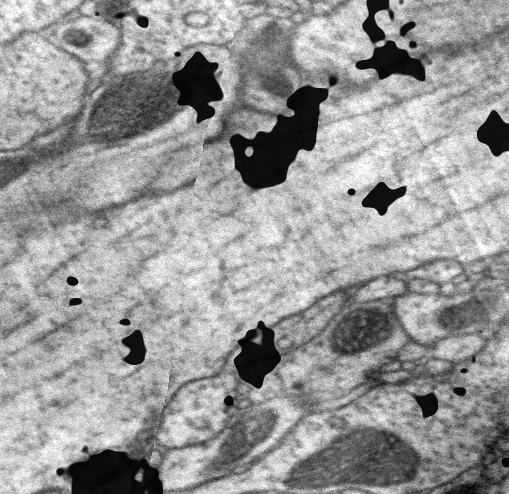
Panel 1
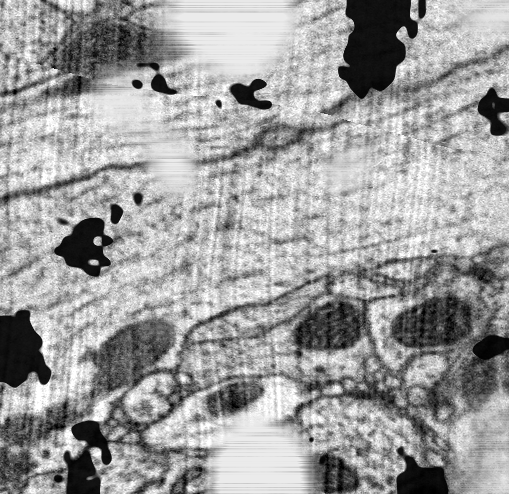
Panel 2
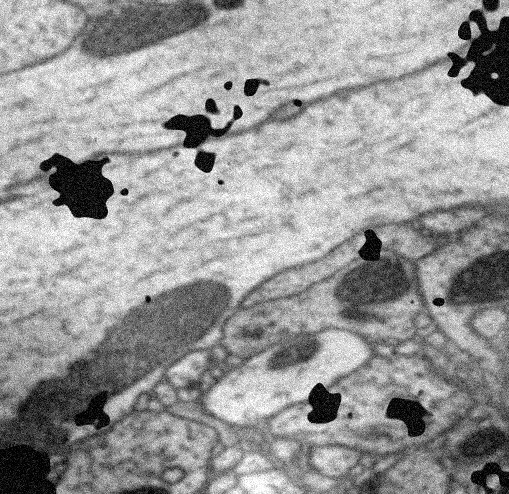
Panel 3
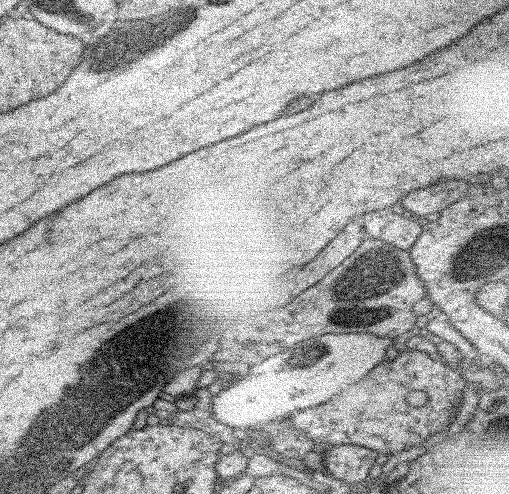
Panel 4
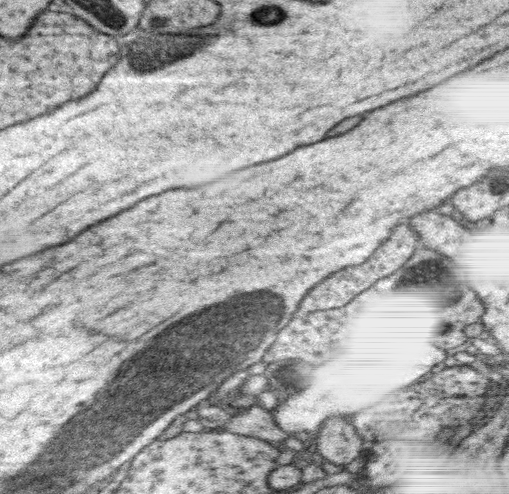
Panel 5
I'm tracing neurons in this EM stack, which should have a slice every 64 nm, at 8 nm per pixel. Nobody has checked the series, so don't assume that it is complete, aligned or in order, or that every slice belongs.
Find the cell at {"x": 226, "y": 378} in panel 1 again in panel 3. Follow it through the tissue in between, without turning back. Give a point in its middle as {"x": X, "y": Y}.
{"x": 186, "y": 373}

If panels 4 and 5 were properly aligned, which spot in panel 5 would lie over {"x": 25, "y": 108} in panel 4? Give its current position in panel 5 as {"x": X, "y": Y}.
{"x": 58, "y": 107}

